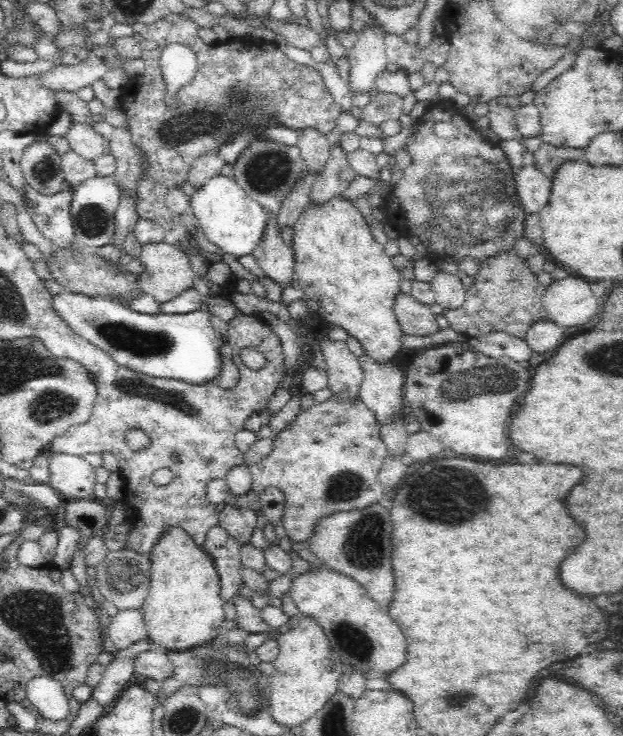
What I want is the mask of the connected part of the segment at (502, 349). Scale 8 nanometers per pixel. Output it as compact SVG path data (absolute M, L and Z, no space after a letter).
M495 331L475 340L472 346L475 351L480 351L486 356L492 358L507 356L521 364L524 364L532 354L524 340L518 340Z

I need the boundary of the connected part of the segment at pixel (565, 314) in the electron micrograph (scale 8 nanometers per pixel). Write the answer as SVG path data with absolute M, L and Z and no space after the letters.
M566 277L546 287L542 304L548 321L562 328L578 328L600 314L602 300L594 296L589 282L582 278Z

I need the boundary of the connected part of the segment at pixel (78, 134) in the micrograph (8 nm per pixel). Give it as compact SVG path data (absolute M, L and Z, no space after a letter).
M75 123L65 136L72 151L93 162L101 154L108 152L106 139L85 124Z

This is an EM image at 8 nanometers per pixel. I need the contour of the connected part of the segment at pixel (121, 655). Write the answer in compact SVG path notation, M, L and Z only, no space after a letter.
M148 638L135 642L124 650L117 651L114 658L106 665L98 686L92 690L91 700L102 709L107 709L120 698L124 690L130 688L130 682L135 675L136 658L141 652L153 648Z

